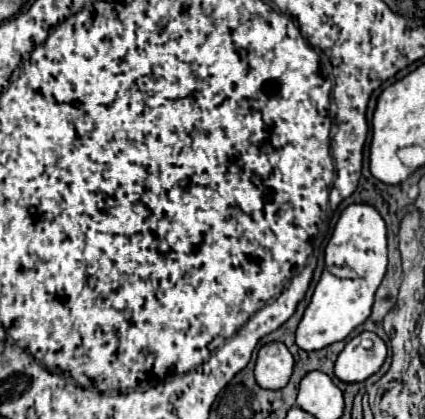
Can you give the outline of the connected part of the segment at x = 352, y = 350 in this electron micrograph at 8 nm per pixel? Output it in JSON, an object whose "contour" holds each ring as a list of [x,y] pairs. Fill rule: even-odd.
{"contour":[[[369,331],[353,337],[335,361],[335,377],[343,383],[361,383],[379,371],[387,357],[385,343]]]}

